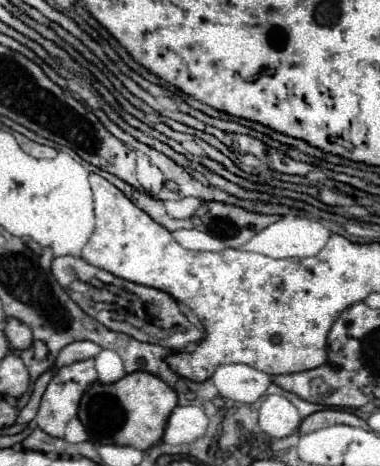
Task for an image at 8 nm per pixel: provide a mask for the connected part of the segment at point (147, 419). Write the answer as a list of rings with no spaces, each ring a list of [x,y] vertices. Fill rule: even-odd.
[[[133,372],[113,384],[91,384],[79,404],[79,420],[95,444],[119,444],[147,450],[163,438],[165,422],[177,406],[175,390],[149,372]]]

